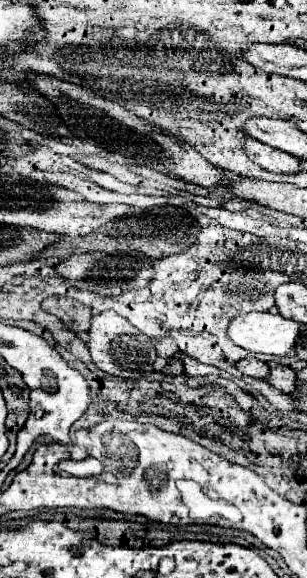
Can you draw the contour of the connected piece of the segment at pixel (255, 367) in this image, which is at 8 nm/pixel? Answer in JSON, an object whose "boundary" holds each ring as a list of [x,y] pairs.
{"boundary":[[[243,358],[243,360],[237,362],[237,368],[239,368],[243,374],[251,376],[251,378],[267,378],[267,374],[269,374],[267,362],[261,362],[261,360],[257,360],[257,358]]]}

